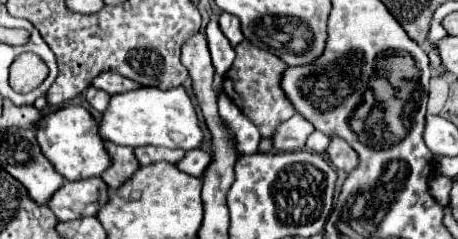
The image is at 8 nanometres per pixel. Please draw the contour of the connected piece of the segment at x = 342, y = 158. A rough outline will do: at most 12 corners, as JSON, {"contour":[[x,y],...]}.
{"contour":[[332,138],[326,154],[338,170],[350,172],[358,154],[342,138]]}

